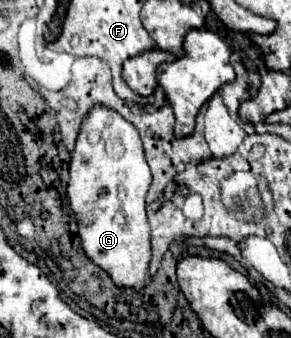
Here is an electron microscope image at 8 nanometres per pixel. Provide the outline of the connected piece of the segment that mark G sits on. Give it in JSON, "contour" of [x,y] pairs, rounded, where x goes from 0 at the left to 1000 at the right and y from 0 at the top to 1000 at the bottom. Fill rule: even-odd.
{"contour":[[[330,314],[282,361],[261,438],[241,473],[234,598],[268,651],[268,692],[296,757],[337,781],[392,828],[405,852],[481,858],[509,840],[509,787],[522,763],[515,663],[502,639],[502,568],[522,544],[522,509],[495,462],[488,414],[460,367],[426,355],[405,331]]]}

